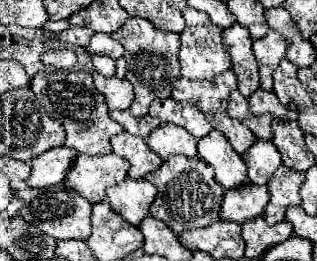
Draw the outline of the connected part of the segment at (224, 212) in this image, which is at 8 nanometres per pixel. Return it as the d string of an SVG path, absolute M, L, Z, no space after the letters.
M247 183L247 185L225 191L219 217L223 221L243 223L247 219L253 219L253 217L261 215L265 211L267 203L269 203L267 185Z

